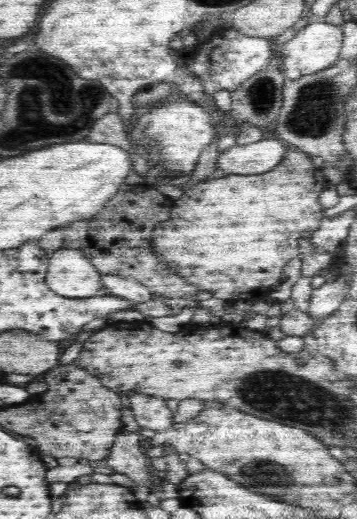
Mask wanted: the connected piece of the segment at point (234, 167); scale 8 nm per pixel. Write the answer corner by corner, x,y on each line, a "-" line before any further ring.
274,135
248,145
235,144
217,155
215,165
234,175
263,174
282,161
288,147

